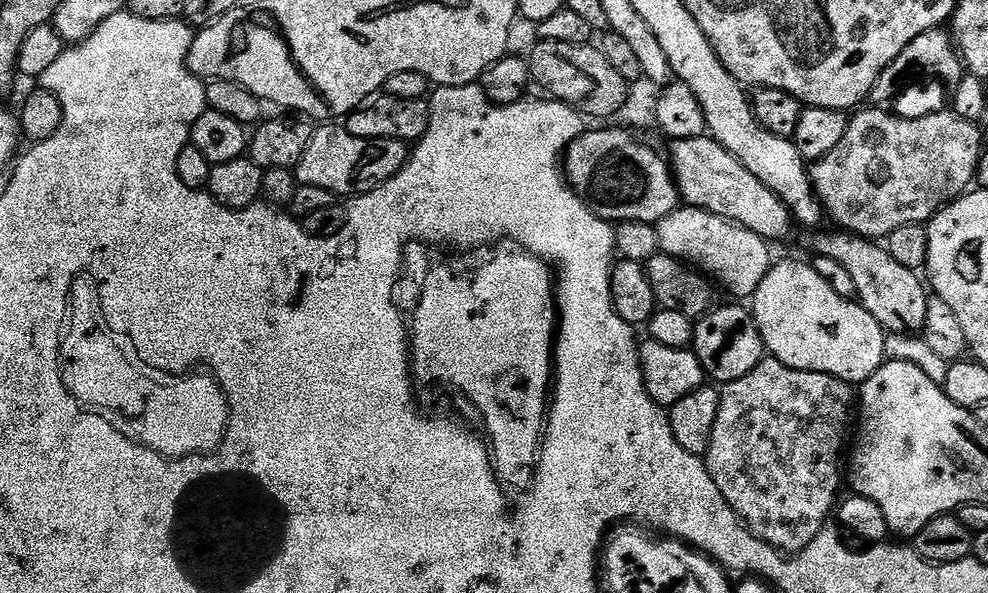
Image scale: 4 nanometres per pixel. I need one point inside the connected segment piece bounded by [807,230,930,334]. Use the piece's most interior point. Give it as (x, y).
(895, 297)

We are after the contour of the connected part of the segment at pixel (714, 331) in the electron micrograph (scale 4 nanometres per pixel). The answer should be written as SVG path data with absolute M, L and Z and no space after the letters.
M724 304L707 312L695 321L696 334L694 337L694 351L700 364L709 377L717 380L717 385L723 386L734 382L738 378L746 378L760 360L765 359L766 349L764 339L756 328L751 311L747 307L739 308L736 304Z

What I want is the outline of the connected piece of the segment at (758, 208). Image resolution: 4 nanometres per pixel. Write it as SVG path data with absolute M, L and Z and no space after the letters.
M705 134L698 138L671 141L670 147L672 175L676 177L676 187L680 189L687 207L701 208L703 212L741 224L769 242L784 240L791 234L794 217L786 205L718 141Z

